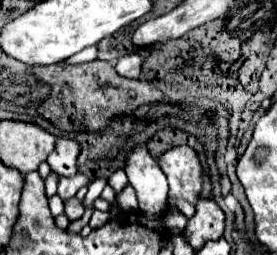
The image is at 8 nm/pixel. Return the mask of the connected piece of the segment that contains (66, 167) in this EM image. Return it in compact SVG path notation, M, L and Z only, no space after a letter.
M59 138L55 150L49 154L47 162L53 172L63 174L63 176L73 176L77 174L77 156L81 152L81 146L75 138Z

